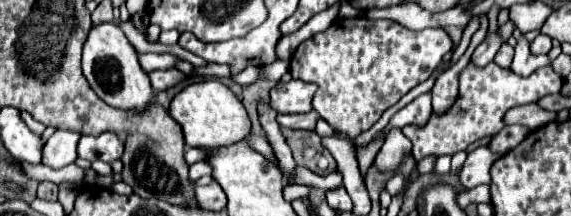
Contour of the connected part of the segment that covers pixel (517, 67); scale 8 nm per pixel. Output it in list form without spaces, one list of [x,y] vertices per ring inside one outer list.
[[[515,31],[513,37],[517,39],[517,45],[515,45],[515,59],[511,63],[511,71],[515,71],[517,75],[531,75],[535,73],[539,67],[545,67],[545,65],[551,65],[551,59],[547,55],[533,55],[531,49],[529,49],[529,41],[523,37],[521,31]]]

